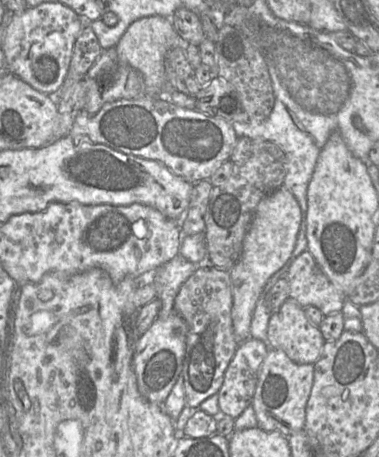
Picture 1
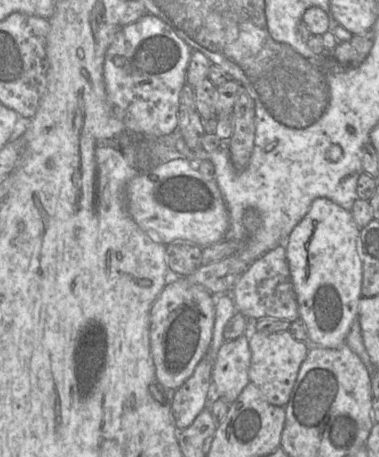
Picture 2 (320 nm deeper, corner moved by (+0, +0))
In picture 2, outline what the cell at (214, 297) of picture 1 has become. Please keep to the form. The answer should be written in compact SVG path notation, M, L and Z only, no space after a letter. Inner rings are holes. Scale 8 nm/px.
M207 354L196 365L192 375L175 391L172 399L173 421L180 431L192 424L206 409L206 400L212 391L214 359Z

